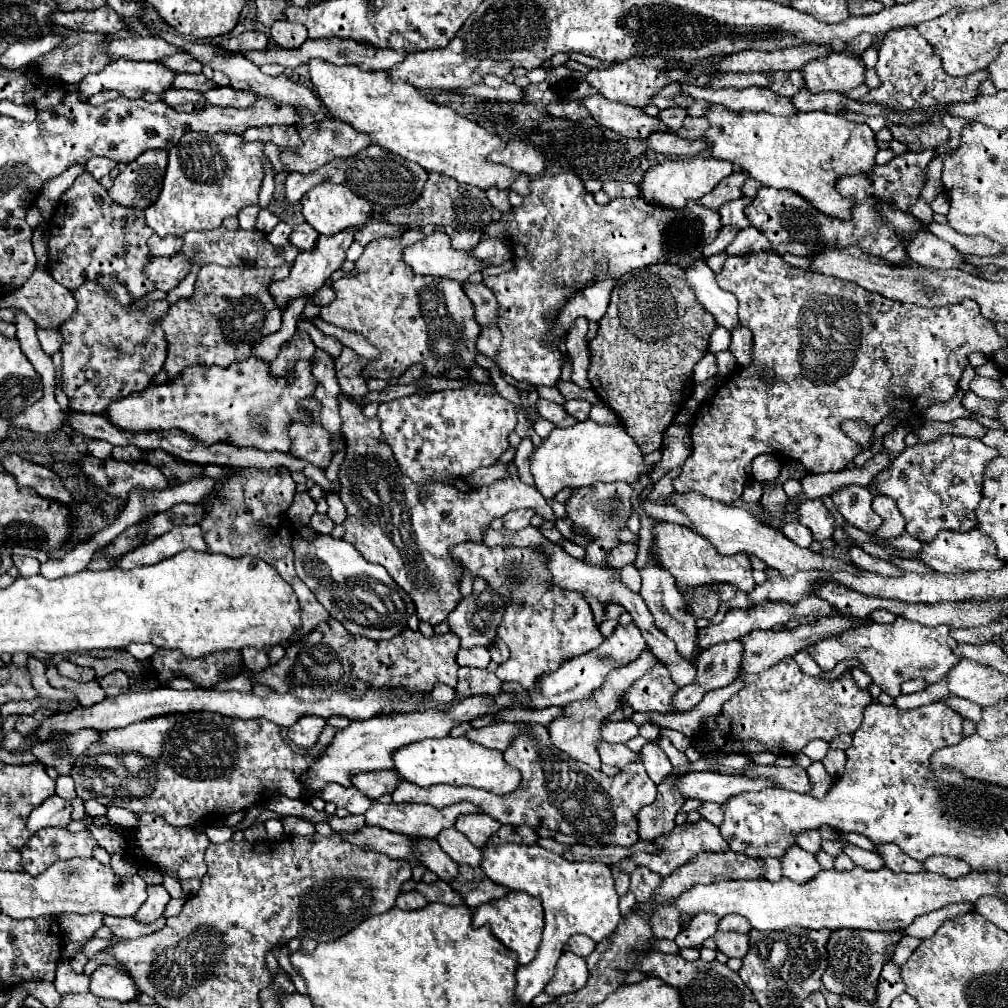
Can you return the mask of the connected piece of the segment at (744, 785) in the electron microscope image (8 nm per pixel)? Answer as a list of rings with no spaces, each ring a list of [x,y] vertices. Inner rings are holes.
[[[691,772],[681,776],[677,788],[685,798],[725,804],[731,796],[759,792],[763,788],[777,788],[777,784],[771,784],[769,780],[747,780],[747,776],[739,776],[737,772]]]

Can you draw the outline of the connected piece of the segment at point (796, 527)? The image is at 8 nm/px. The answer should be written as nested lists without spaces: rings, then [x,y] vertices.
[[[793,522],[793,524],[783,526],[781,532],[783,532],[789,540],[793,540],[797,546],[801,546],[801,548],[809,548],[811,542],[813,542],[809,528],[803,526],[803,524],[799,524],[799,522]]]

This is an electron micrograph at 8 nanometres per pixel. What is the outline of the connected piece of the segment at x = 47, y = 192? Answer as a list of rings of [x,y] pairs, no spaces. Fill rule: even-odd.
[[[71,166],[69,170],[65,170],[61,176],[57,176],[55,180],[47,182],[47,186],[43,186],[43,196],[51,198],[51,200],[59,200],[59,196],[75,182],[77,176],[81,176],[85,172],[85,166]]]

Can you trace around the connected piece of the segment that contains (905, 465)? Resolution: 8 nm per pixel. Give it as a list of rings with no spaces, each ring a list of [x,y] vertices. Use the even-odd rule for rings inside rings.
[[[943,434],[933,442],[917,442],[915,446],[903,450],[887,470],[873,478],[871,488],[877,494],[895,500],[907,522],[907,534],[917,540],[931,542],[941,530],[967,532],[977,526],[975,508],[981,500],[983,472],[995,456],[997,452],[981,440]],[[953,478],[959,478],[959,484],[953,484]]]

